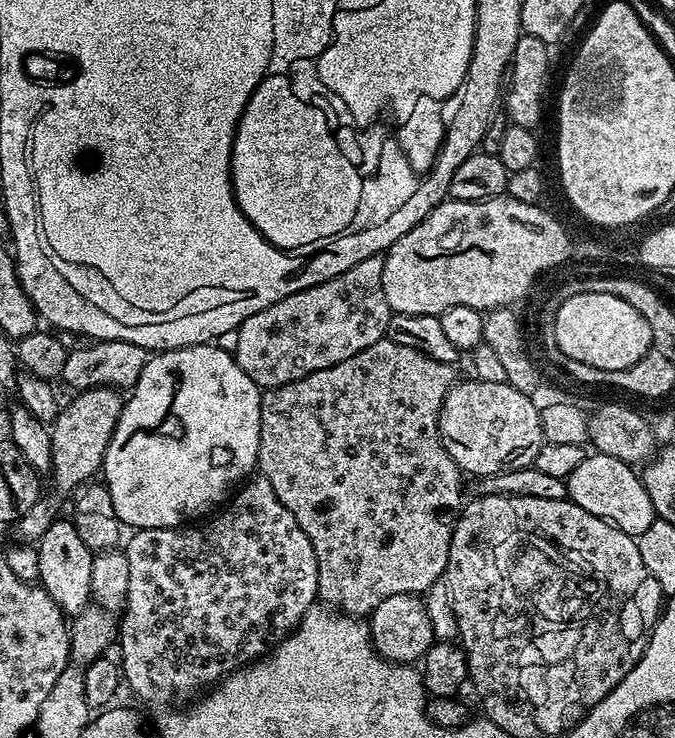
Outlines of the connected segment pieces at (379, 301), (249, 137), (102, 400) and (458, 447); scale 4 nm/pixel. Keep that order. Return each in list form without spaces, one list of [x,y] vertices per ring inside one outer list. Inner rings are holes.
[[[383,255],[362,258],[362,262],[358,262],[358,266],[350,266],[346,274],[338,274],[338,278],[330,278],[330,282],[298,290],[298,294],[290,294],[282,298],[282,302],[274,302],[274,306],[266,306],[266,310],[250,314],[250,318],[246,318],[234,333],[234,355],[238,366],[242,366],[245,374],[260,389],[267,390],[306,378],[318,370],[326,370],[326,366],[346,362],[346,358],[354,358],[354,354],[366,350],[366,346],[374,346],[374,342],[385,339],[394,313],[382,290],[383,265]]]
[[[268,74],[256,87],[254,94],[250,94],[250,102],[246,102],[246,110],[242,114],[234,134],[232,189],[242,214],[246,214],[246,218],[251,223],[258,224],[260,228],[263,228],[263,231],[267,232],[267,236],[275,240],[276,244],[297,246],[316,238],[316,236],[336,232],[336,229],[340,229],[348,223],[349,216],[352,216],[353,209],[356,208],[359,181],[352,176],[350,178],[352,182],[346,188],[342,182],[344,176],[340,174],[340,172],[346,172],[346,170],[342,170],[342,164],[326,164],[328,162],[328,146],[330,146],[328,136],[310,138],[306,134],[312,118],[316,118],[316,116],[320,118],[320,114],[300,103],[300,100],[295,98],[289,89],[287,75]]]
[[[88,388],[85,392],[76,392],[69,404],[65,403],[57,412],[50,427],[52,430],[52,471],[50,479],[56,483],[60,492],[72,494],[80,484],[86,484],[104,467],[104,455],[110,446],[110,438],[114,434],[114,426],[124,408],[121,393],[115,388]]]
[[[475,378],[463,380],[452,385],[440,411],[442,446],[446,446],[446,454],[454,458],[461,473],[468,475],[469,472],[470,475],[476,476],[475,478],[483,478],[514,468],[533,467],[538,458],[538,450],[546,443],[542,434],[540,408],[532,401],[533,397],[522,390],[514,390],[514,386],[507,383],[482,382]]]

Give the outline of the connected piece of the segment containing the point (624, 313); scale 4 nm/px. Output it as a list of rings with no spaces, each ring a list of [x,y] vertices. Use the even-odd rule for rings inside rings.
[[[582,292],[567,298],[556,312],[556,319],[550,328],[556,335],[560,356],[574,358],[574,362],[584,362],[600,370],[620,371],[634,366],[652,348],[650,326],[630,302],[614,298],[614,294]]]

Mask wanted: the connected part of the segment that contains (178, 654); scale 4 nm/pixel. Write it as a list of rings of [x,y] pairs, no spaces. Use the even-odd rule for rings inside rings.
[[[263,478],[255,479],[249,479],[235,493],[236,497],[233,495],[226,506],[221,507],[215,515],[203,522],[178,528],[141,528],[131,533],[132,537],[129,538],[128,544],[126,543],[130,562],[130,586],[122,609],[124,617],[121,615],[118,620],[118,649],[120,648],[118,663],[122,669],[123,683],[138,699],[149,700],[152,704],[168,704],[164,706],[175,705],[172,704],[175,700],[195,701],[201,693],[219,684],[231,672],[251,664],[254,660],[259,660],[261,656],[269,655],[280,641],[292,635],[292,631],[299,626],[300,620],[308,613],[309,608],[317,603],[318,558],[314,558],[314,546],[310,546],[306,530],[298,526],[294,514],[290,514],[290,510],[286,510],[286,506],[278,502],[274,486],[270,486],[270,482]]]

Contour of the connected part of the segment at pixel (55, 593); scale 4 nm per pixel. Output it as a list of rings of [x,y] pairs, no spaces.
[[[59,518],[39,538],[36,553],[40,587],[48,591],[50,598],[54,598],[65,617],[77,616],[90,603],[90,566],[94,552],[82,542],[71,519]]]

